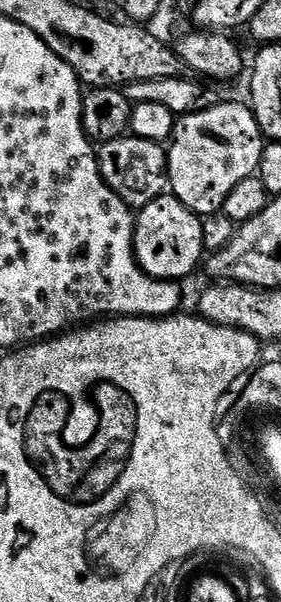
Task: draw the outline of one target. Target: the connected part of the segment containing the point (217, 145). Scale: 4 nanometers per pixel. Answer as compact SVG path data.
M215 102L213 107L183 115L168 140L166 173L169 190L187 209L201 217L222 209L228 193L257 172L264 136L253 111L245 102Z

